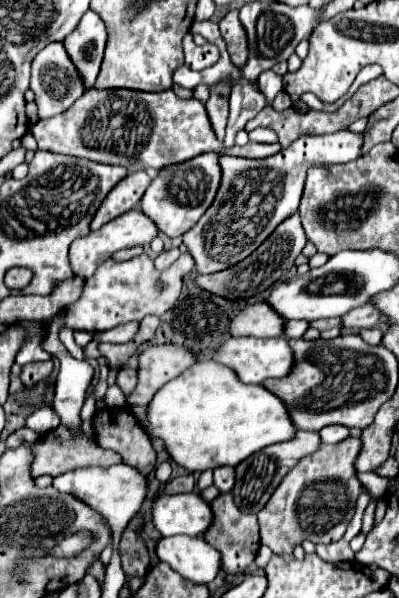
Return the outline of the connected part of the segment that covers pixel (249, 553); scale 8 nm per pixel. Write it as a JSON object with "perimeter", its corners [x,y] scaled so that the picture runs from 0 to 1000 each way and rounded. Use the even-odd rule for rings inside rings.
{"perimeter":[[[554,824],[534,841],[534,878],[514,888],[509,901],[549,918],[559,928],[559,955],[564,958],[609,958],[639,935],[639,925],[649,918],[649,878],[644,878],[644,861],[629,858],[604,858],[584,838],[579,824]]]}

